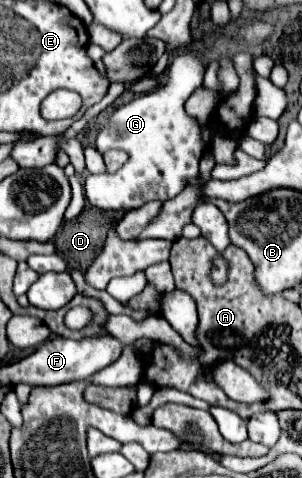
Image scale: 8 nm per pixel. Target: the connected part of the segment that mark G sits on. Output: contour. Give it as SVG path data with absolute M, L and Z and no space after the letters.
M180 54L168 66L162 86L114 110L96 136L96 148L100 152L118 148L128 152L130 158L116 174L92 174L84 180L84 194L92 206L130 212L150 200L168 202L184 190L188 180L198 176L198 162L206 142L202 138L202 124L184 110L184 104L196 90L204 88L204 72L204 54Z

